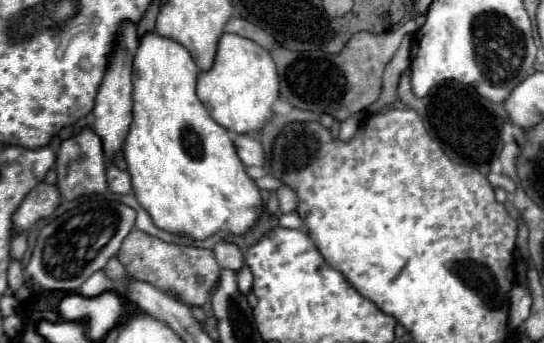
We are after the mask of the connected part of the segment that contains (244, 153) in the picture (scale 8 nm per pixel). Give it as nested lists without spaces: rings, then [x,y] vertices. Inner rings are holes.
[[[232,134],[232,142],[236,144],[238,156],[240,156],[240,160],[246,166],[258,166],[258,168],[262,168],[266,164],[266,152],[264,152],[264,146],[260,144],[258,138]]]

